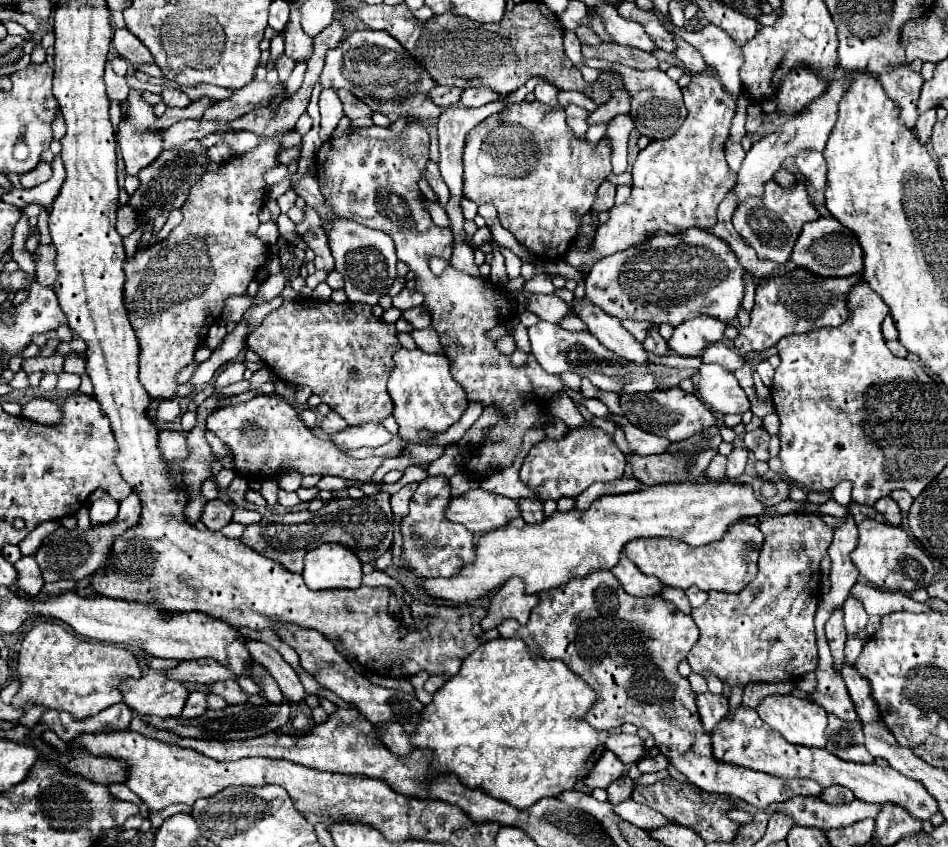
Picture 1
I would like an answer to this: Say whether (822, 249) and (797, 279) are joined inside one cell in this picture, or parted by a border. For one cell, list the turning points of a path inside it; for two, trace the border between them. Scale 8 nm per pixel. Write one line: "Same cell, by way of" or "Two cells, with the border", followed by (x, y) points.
Two cells, with the border (798, 268), (809, 269), (810, 272), (813, 272), (818, 276), (826, 278), (843, 278), (860, 274)

